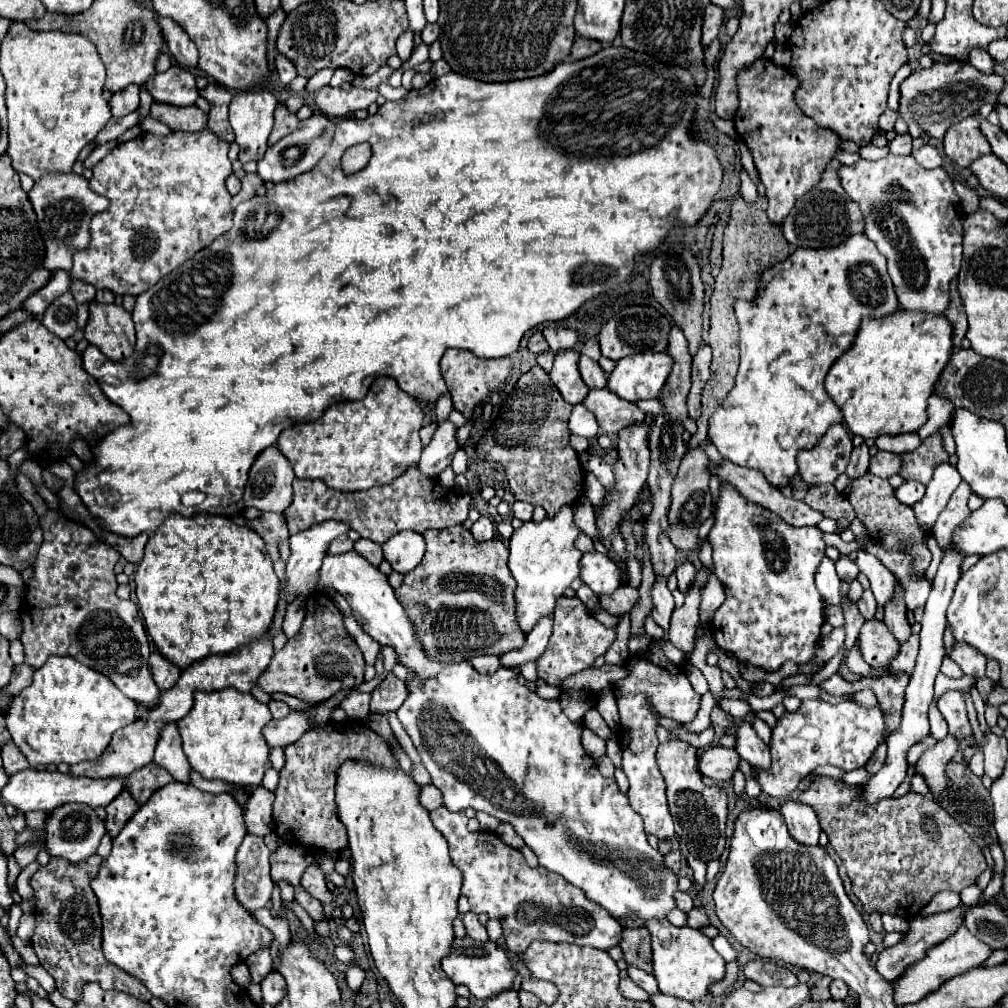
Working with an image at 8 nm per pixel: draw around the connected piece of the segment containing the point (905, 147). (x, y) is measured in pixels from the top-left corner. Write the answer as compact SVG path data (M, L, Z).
M897 134L895 138L893 138L893 142L889 144L889 150L891 150L891 154L897 154L897 156L901 156L901 154L911 154L911 136L909 134Z

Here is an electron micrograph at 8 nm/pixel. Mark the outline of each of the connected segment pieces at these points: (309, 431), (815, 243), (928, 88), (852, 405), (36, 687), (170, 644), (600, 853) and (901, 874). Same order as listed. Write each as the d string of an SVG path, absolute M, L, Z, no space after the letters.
M381 376L363 400L333 404L319 420L283 430L277 446L291 462L297 478L323 480L329 488L357 492L391 484L407 466L419 462L421 426L423 410L417 400L407 396L393 378Z
M831 160L815 188L811 188L801 200L795 202L795 208L787 214L781 224L781 232L785 240L797 248L827 248L837 246L853 234L863 232L863 214L861 208L849 200L847 192L841 188L837 178L839 162Z
M935 62L931 68L913 72L903 84L901 84L901 106L899 114L905 118L905 122L915 120L925 134L931 138L943 138L945 130L967 118L975 116L983 104L997 104L999 92L1003 90L1005 80L997 74L983 74L977 68L973 68L969 62Z
M897 310L891 316L863 320L855 344L831 366L825 390L843 412L853 434L877 438L881 434L915 432L927 420L927 398L953 352L953 324L945 316Z
M51 656L39 670L35 670L31 686L13 698L9 710L5 712L5 720L15 746L25 754L31 766L61 762L71 766L83 760L97 760L111 742L113 732L137 720L137 704L133 700L127 700L127 696L123 696L123 692L119 692L119 688L115 688L107 676L75 662L75 658Z
M175 512L155 534L151 534L145 556L135 570L135 584L143 622L157 650L185 670L189 664L211 654L229 654L251 640L261 638L275 614L279 578L273 572L265 542L255 530L239 526L225 516L199 512L185 518Z
M357 552L325 556L319 586L335 588L345 596L357 624L381 646L395 648L397 662L413 674L413 678L405 680L409 696L397 710L397 718L413 740L433 784L443 792L447 810L459 812L475 808L501 822L509 822L537 854L543 868L561 874L615 918L665 918L675 908L673 894L677 892L677 876L665 868L663 856L649 846L643 820L629 806L627 796L619 792L615 778L593 774L591 768L595 762L589 756L585 758L581 746L583 728L561 712L557 700L539 698L525 684L519 684L515 672L509 668L499 668L499 672L483 676L469 662L443 666L439 660L431 660L417 638L413 622L395 598L387 576Z
M819 776L809 790L797 796L801 804L815 810L821 830L829 836L829 844L839 854L847 868L847 876L853 882L853 894L863 904L865 912L895 914L905 920L915 918L929 900L941 890L961 892L963 888L975 884L977 876L987 868L981 848L969 838L969 834L959 826L959 822L949 816L931 796L917 792L907 792L903 798L885 798L879 804L865 804L861 800L861 786L845 786L833 778Z

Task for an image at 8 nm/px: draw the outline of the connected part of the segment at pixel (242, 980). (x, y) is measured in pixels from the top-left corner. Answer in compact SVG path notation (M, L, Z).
M241 962L241 964L235 964L235 966L231 968L231 976L233 976L233 980L235 980L241 988L247 988L249 982L251 982L249 968L247 968L243 962Z

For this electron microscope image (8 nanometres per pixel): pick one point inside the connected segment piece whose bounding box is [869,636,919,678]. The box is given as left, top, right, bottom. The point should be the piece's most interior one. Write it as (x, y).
(904, 661)

